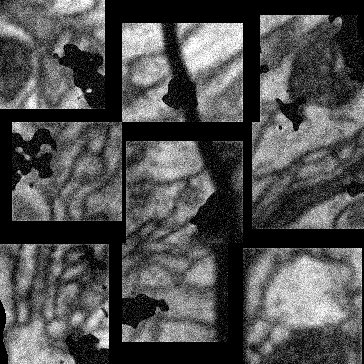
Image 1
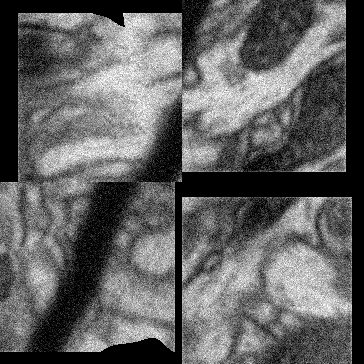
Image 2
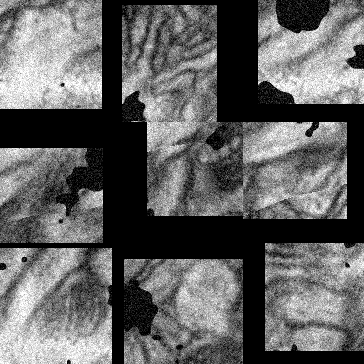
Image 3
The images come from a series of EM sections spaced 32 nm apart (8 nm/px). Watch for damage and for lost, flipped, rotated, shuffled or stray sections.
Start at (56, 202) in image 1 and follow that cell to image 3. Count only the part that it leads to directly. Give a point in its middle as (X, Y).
(138, 25)

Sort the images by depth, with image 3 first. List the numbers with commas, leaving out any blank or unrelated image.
3, 2, 1

